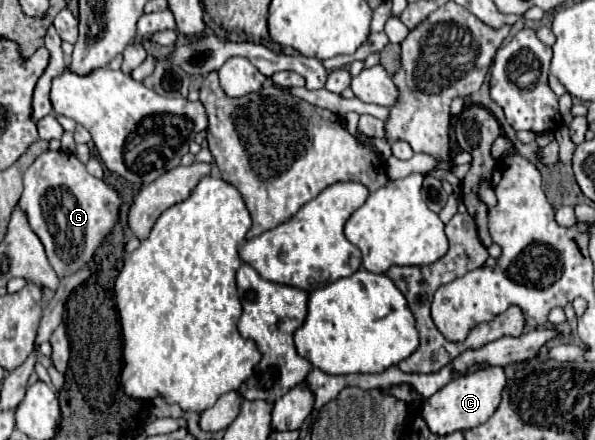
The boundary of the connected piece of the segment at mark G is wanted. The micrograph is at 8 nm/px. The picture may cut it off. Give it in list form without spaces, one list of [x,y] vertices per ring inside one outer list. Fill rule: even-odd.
[[[43,152],[23,174],[25,190],[19,208],[27,212],[33,232],[45,246],[49,264],[59,278],[71,276],[85,268],[95,250],[107,240],[119,218],[121,196],[103,180],[91,176],[85,164],[71,152]]]

